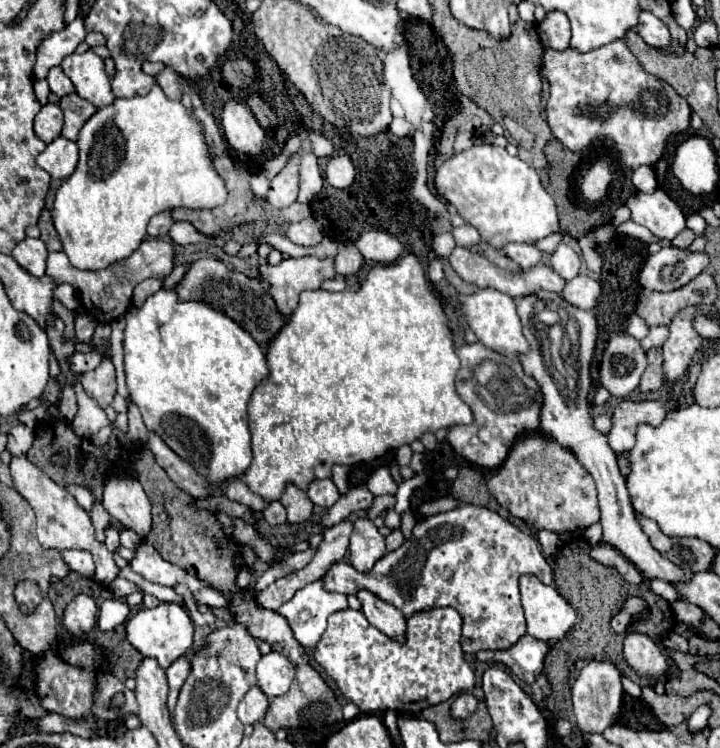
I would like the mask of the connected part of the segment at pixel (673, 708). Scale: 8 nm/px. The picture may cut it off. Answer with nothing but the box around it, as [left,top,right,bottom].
[642,686,698,726]

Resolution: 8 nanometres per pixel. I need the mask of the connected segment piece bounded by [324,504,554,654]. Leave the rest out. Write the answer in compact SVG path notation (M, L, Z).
M462 504L452 512L428 516L418 522L414 526L412 538L406 540L398 550L382 556L370 572L362 574L350 564L338 562L324 574L324 584L326 588L332 588L342 594L356 594L358 590L368 590L380 600L396 606L404 618L410 618L418 612L436 606L456 608L462 616L462 650L464 654L476 654L478 650L506 650L526 634L526 618L518 588L518 580L522 574L536 576L542 584L554 584L552 568L542 556L538 540L520 532L516 526L512 526L508 520L500 518L488 508Z

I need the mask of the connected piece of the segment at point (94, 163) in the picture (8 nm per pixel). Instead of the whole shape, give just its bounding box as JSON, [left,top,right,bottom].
[52,84,226,270]

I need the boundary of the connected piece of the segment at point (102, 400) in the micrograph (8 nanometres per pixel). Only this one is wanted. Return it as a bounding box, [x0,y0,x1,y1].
[82,358,116,408]

